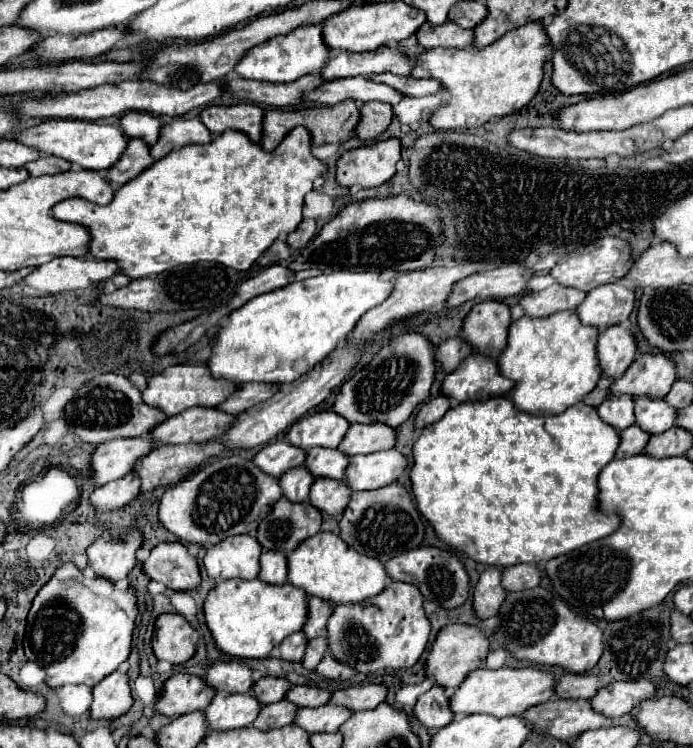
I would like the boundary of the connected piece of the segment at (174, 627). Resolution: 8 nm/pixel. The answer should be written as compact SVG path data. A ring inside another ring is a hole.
M162 613L156 619L156 631L152 639L152 649L158 659L168 663L184 663L194 655L194 643L190 639L192 627L182 621L182 615Z

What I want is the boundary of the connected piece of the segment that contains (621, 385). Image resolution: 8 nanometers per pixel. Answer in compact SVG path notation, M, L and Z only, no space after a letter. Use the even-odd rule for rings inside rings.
M640 353L628 371L610 385L610 395L664 397L676 381L674 361L664 353Z

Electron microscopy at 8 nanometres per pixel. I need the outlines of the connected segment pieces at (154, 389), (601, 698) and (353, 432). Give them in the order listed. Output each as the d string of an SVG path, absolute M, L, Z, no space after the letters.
M204 363L174 365L174 367L166 367L160 373L154 373L148 379L146 389L142 391L142 399L146 401L146 405L162 411L166 417L172 417L190 407L216 407L222 401L226 401L234 391L236 391L234 383L224 379L212 379Z
M618 681L604 685L588 701L590 705L594 705L596 713L616 719L620 715L630 713L634 707L638 707L638 703L650 699L652 695L654 695L654 685L650 685L648 681L636 681L636 683Z
M354 423L346 431L342 443L338 445L338 449L348 457L358 453L376 453L392 447L394 447L394 429L382 423L370 423L370 425Z

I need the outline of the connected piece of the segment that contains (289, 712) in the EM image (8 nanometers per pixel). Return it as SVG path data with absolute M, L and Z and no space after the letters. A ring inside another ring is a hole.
M282 699L278 703L270 703L264 705L256 717L256 721L252 723L252 727L260 729L260 731L270 731L270 729L278 729L284 725L290 725L294 715L296 715L298 707L292 705L290 701Z

